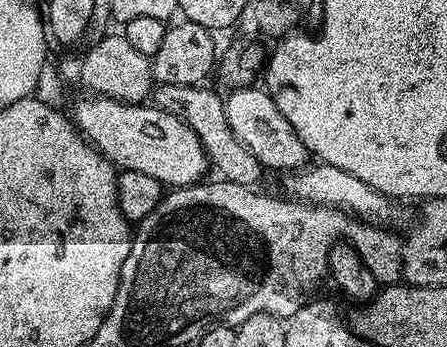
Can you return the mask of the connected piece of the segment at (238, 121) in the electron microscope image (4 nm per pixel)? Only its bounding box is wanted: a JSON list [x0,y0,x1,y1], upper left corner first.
[224,85,311,172]

